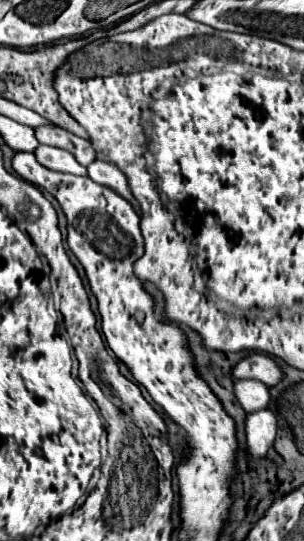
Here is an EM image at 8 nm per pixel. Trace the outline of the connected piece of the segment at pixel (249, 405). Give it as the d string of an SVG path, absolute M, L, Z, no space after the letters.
M236 380L234 382L234 394L238 396L238 402L246 412L256 412L268 406L270 402L270 390L266 384L258 380Z

